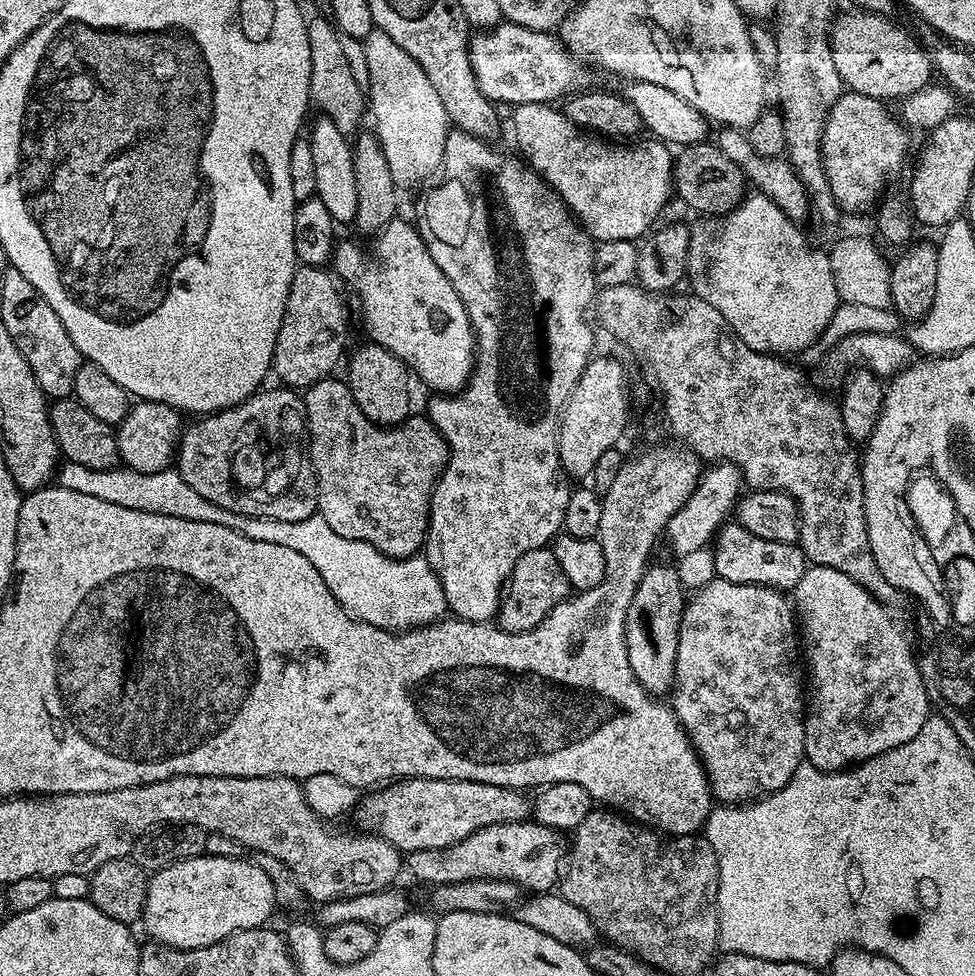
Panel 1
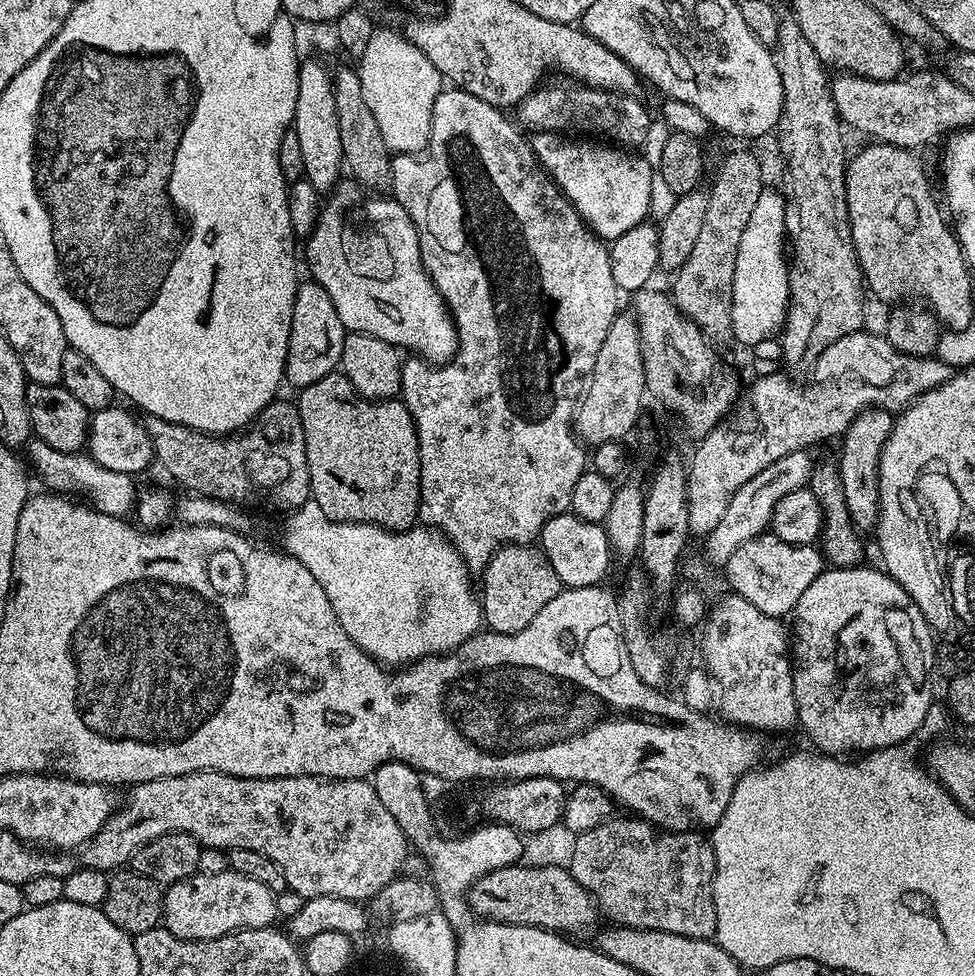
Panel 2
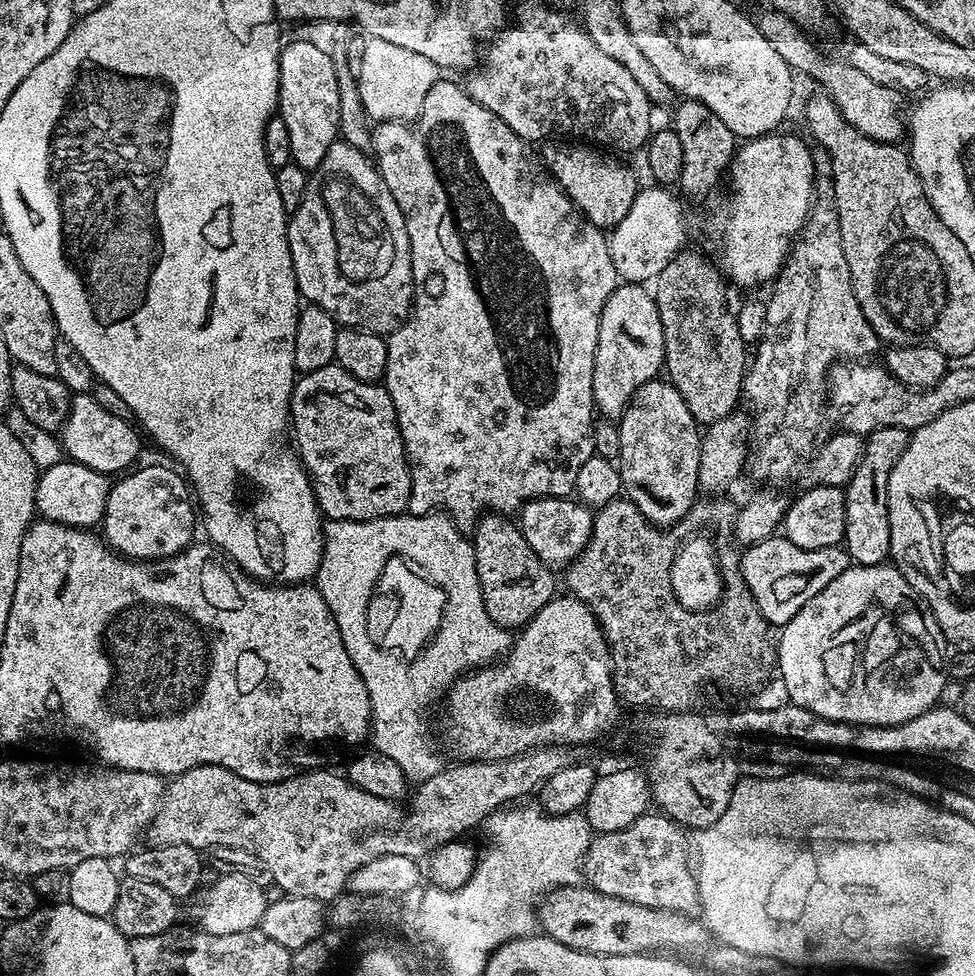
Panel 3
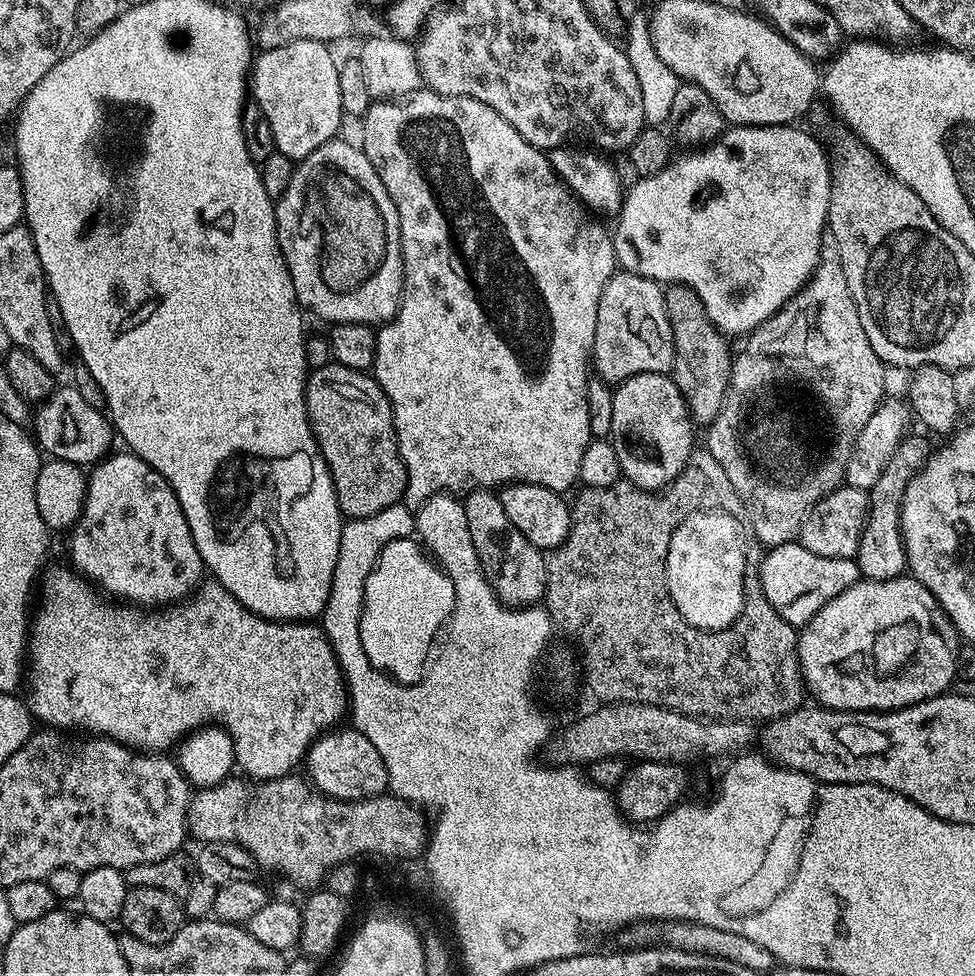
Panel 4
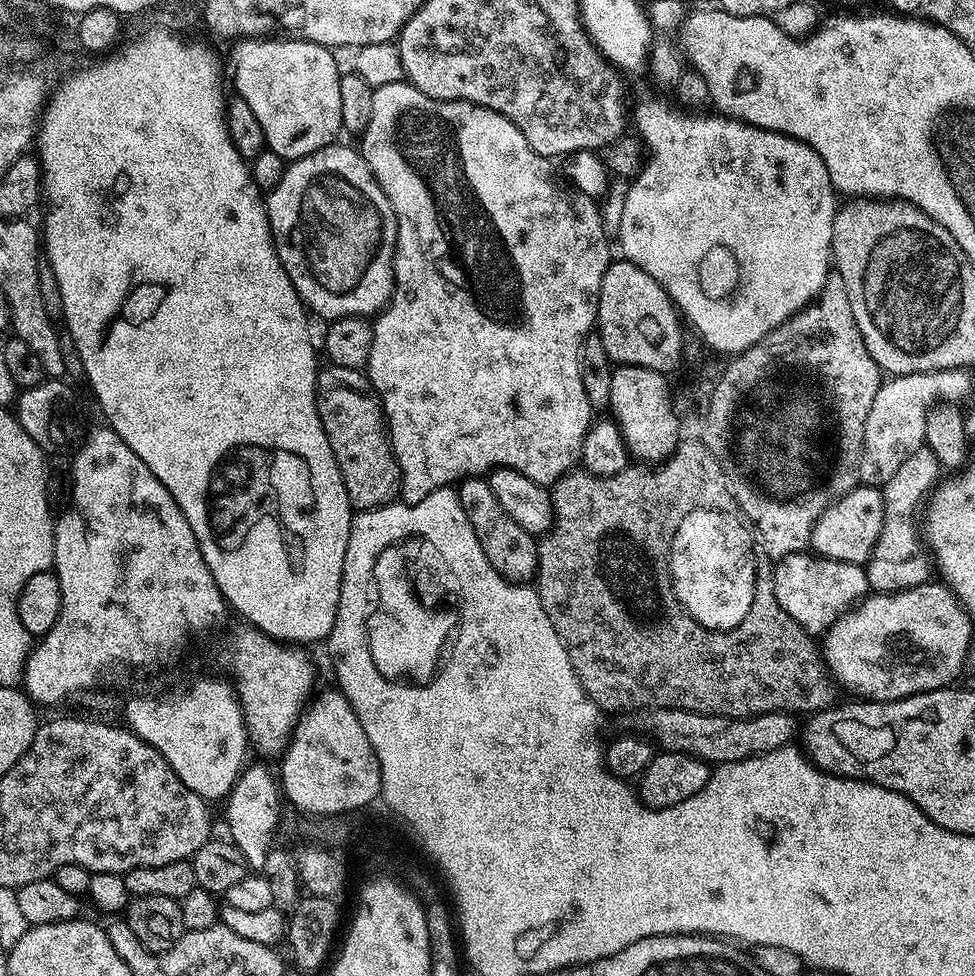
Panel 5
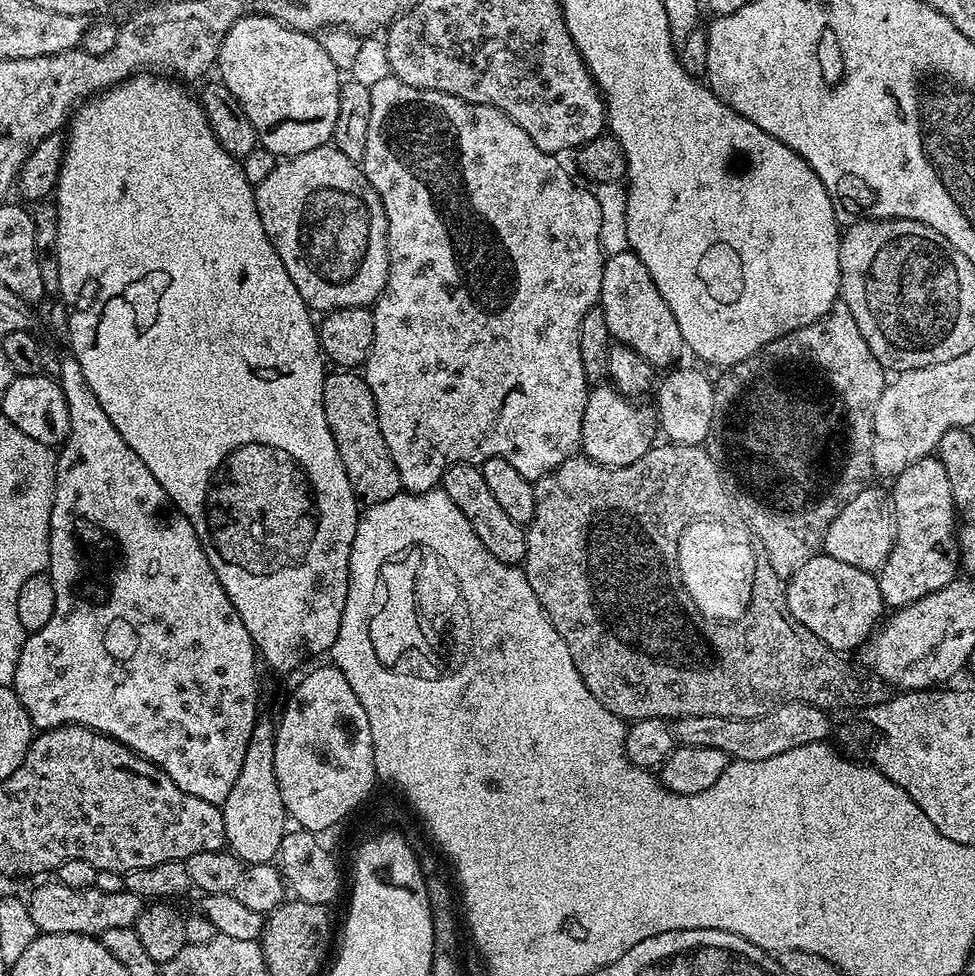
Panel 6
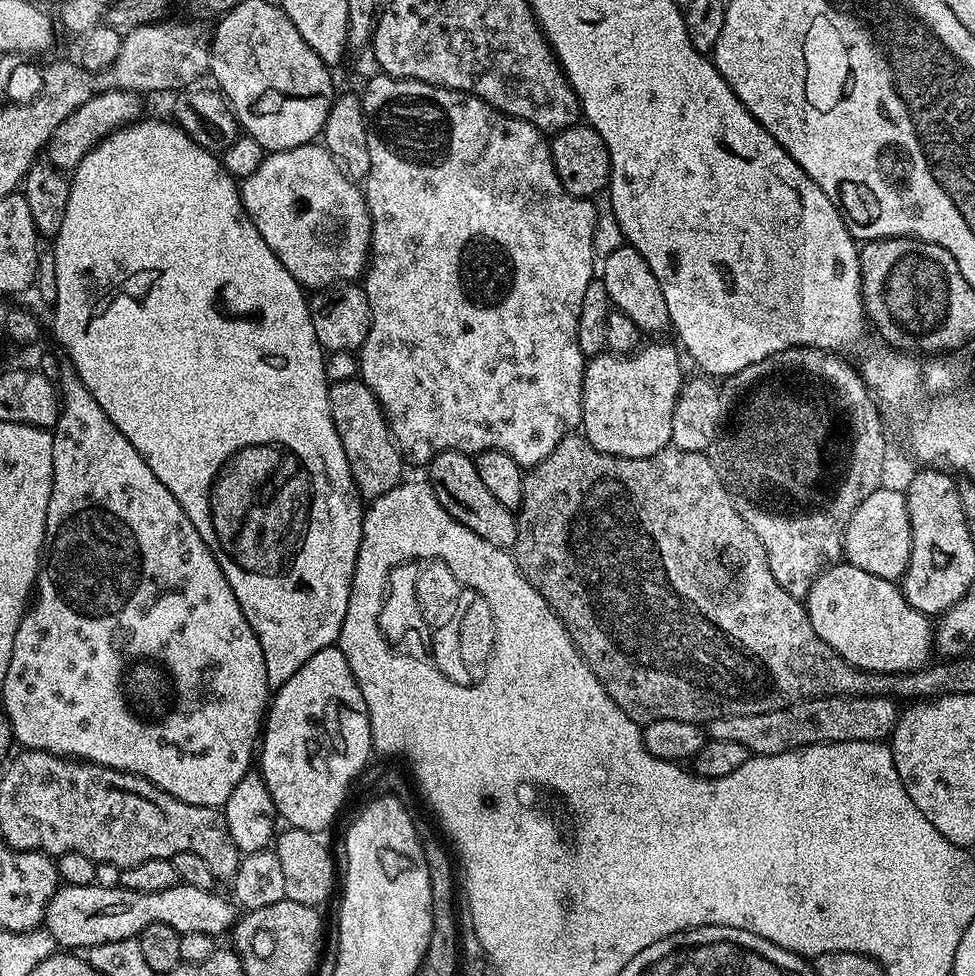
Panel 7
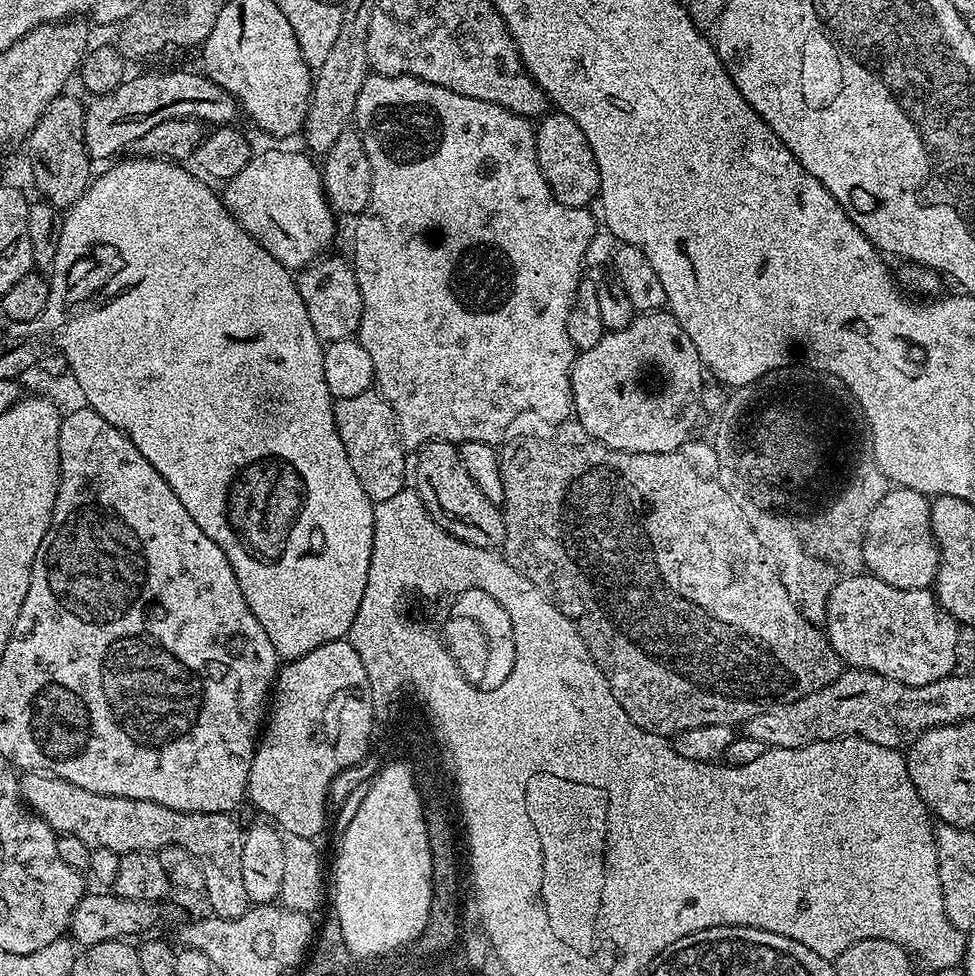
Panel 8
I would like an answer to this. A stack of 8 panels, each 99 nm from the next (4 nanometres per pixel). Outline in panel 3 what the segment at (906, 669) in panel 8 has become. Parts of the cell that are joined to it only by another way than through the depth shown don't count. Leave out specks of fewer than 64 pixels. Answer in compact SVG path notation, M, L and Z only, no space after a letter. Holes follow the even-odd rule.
M773 534L766 540L749 544L743 549L740 557L740 573L750 586L750 594L754 594L754 602L758 602L758 610L768 619L769 625L783 626L814 598L838 574L842 574L850 566L848 552L842 546L835 548L819 548L818 550L802 550L802 546L794 546L783 535Z

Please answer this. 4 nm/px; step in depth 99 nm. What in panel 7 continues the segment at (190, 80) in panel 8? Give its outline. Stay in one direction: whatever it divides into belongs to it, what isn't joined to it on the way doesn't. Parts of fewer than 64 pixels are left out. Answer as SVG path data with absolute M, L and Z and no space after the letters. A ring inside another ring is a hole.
M96 92L54 130L46 145L47 163L65 174L71 173L80 165L86 153L98 146L98 142L105 140L116 129L124 128L127 124L135 124L141 119L140 100L141 97L135 92Z

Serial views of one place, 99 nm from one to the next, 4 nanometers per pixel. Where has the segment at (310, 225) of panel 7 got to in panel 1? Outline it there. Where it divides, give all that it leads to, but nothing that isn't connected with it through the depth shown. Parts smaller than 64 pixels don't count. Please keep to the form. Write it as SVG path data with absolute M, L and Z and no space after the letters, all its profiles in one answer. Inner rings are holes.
M402 218L392 219L378 235L375 237L376 245L373 246L372 252L367 252L360 244L348 240L337 243L334 249L334 265L336 264L335 275L341 281L345 280L354 291L360 295L360 312L364 315L364 324L368 327L367 339L374 344L380 344L386 350L390 350L400 360L408 365L409 369L425 384L428 388L433 388L436 394L455 394L467 384L469 378L472 377L472 370L476 366L476 335L472 332L472 323L468 317L466 306L462 306L462 298L458 298L458 294L454 290L454 286L450 286L450 282L446 278L446 274L442 274L442 270L438 270L438 262L434 262L434 258L430 258L430 250L424 242L420 229L415 223L407 224Z

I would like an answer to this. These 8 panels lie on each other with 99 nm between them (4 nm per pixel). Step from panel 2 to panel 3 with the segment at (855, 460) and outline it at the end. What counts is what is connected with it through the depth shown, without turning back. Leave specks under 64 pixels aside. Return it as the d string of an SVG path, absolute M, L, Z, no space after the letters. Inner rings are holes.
M876 428L864 440L864 453L858 462L855 474L844 488L846 502L846 530L842 547L848 552L852 564L874 566L889 559L890 514L888 513L888 491L890 470L902 458L908 445L910 432L905 428Z

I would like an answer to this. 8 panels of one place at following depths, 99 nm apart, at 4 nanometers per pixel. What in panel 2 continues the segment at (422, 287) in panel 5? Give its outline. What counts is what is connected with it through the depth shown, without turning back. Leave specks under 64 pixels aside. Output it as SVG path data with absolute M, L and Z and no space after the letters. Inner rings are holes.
M455 86L445 87L434 102L433 124L426 151L420 155L396 154L391 157L391 195L408 211L409 218L414 222L420 239L420 261L456 324L456 354L447 364L433 366L426 360L408 358L412 360L405 359L400 366L400 396L414 418L418 434L419 519L427 527L439 530L455 546L472 574L483 573L492 555L505 544L531 545L550 518L571 509L574 485L586 471L586 448L574 431L574 417L586 381L596 364L598 350L602 350L602 338L606 338L606 330L610 330L618 315L618 289L610 270L612 257L605 241L584 223L584 219L576 213L576 207L565 198L548 171L540 165L529 137L524 137L525 133L504 116L507 115L501 109L490 106L490 102L482 102L482 98L474 98L474 94Z

